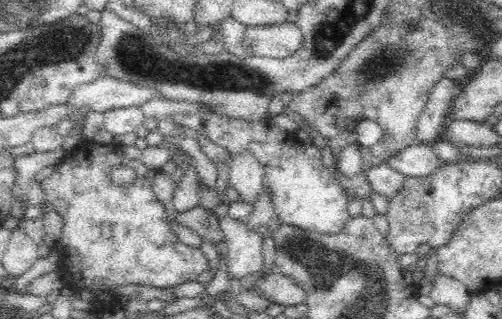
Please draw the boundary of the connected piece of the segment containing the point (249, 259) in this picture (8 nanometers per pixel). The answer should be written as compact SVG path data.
M227 219L222 222L221 232L228 247L228 273L234 279L262 271L265 264L262 257L264 236L258 229L248 227L248 220L233 222Z

